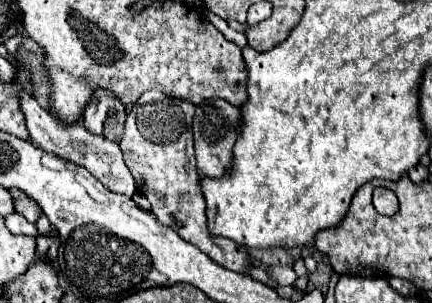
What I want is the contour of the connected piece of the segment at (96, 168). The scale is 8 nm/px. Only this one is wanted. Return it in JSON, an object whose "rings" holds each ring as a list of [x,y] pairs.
{"rings":[[[21,94],[21,110],[25,114],[25,122],[27,122],[27,128],[31,134],[31,142],[35,146],[39,146],[45,152],[53,152],[65,160],[71,160],[77,166],[87,168],[111,192],[125,194],[129,198],[135,194],[135,180],[123,162],[123,154],[121,154],[121,148],[117,142],[107,140],[105,136],[97,136],[97,134],[89,132],[87,128],[83,128],[81,124],[69,126],[69,128],[63,126],[55,116],[45,112],[31,94]]]}

